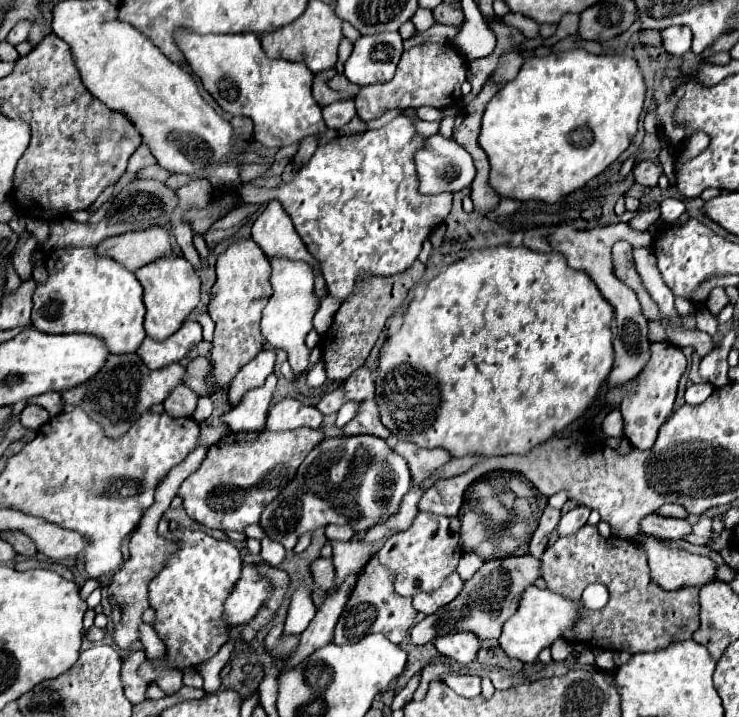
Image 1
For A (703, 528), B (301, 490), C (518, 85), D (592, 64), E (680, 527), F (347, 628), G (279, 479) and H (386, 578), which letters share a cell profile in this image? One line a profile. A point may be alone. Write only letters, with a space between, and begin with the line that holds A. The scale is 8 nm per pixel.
A
B
C D
E
F H
G

